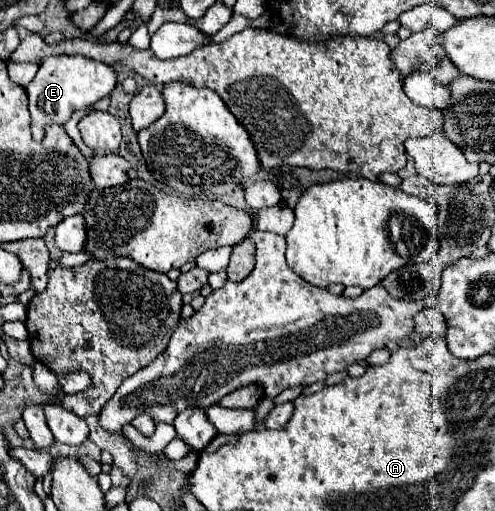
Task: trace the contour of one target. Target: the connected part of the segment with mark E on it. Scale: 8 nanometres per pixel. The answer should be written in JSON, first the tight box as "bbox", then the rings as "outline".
{"bbox":[26,55,116,137],"outline":[[[56,55],[46,57],[32,83],[26,87],[30,97],[30,115],[34,119],[34,137],[42,137],[42,131],[50,123],[64,125],[78,109],[86,109],[110,95],[116,87],[116,69],[108,63],[94,61],[82,55]]]}

